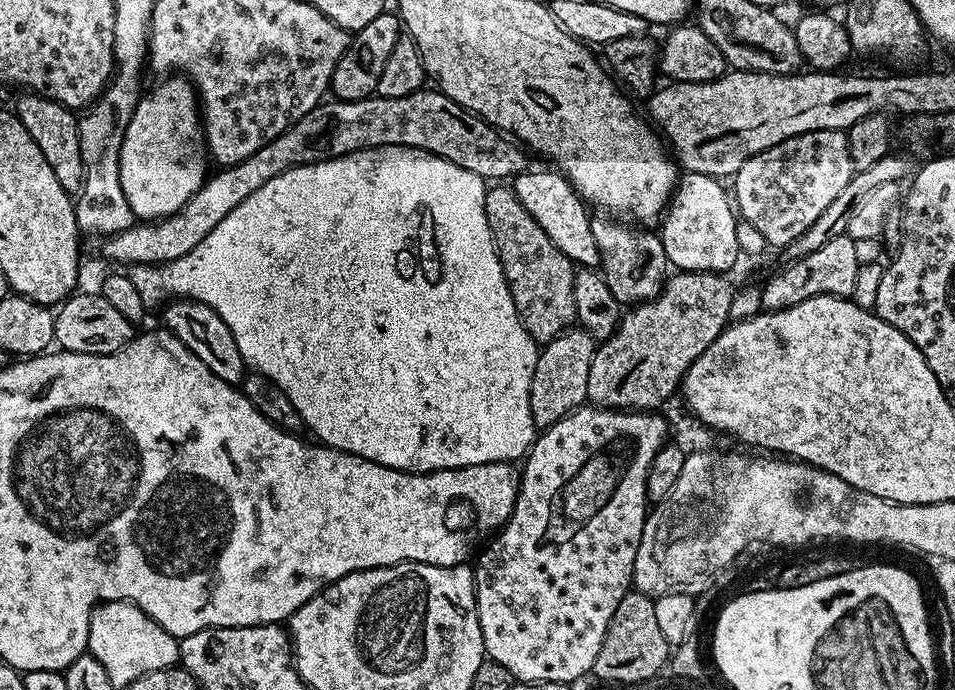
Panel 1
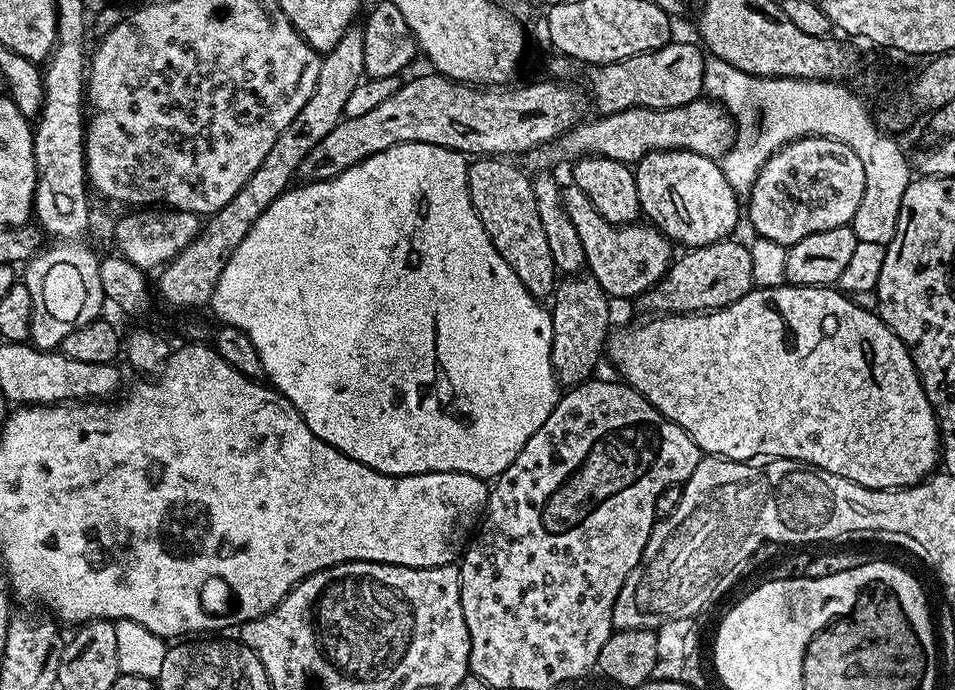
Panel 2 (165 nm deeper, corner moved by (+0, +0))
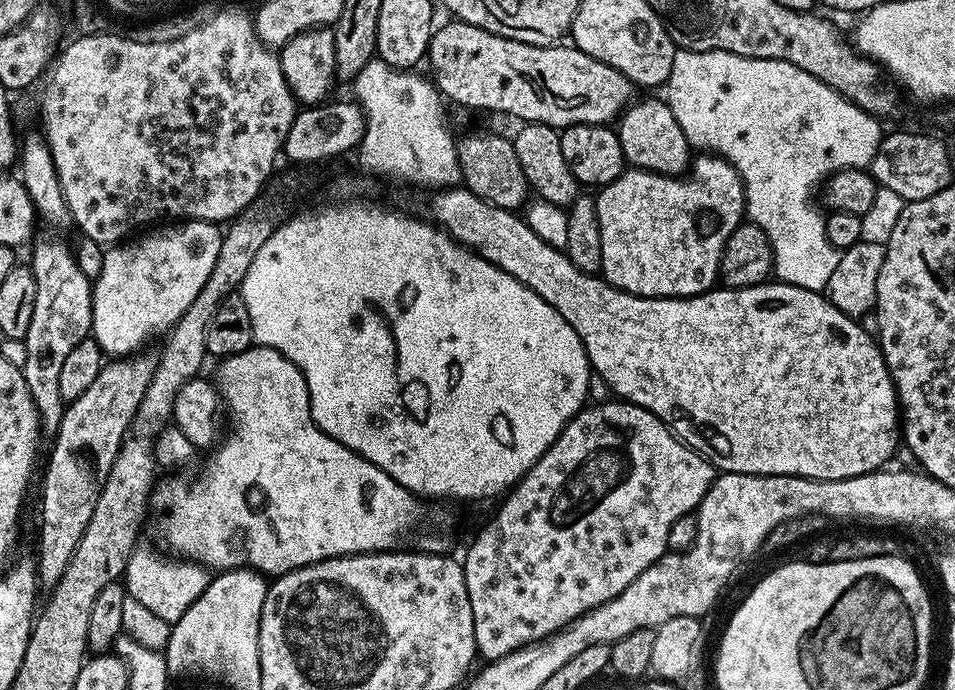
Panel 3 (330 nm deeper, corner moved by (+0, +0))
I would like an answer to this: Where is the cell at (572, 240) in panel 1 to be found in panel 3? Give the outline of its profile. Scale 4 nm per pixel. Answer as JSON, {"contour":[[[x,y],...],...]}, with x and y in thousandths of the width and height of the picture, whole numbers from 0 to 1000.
{"contour":[[[733,223],[724,233],[723,248],[716,254],[694,255],[688,249],[677,249],[671,243],[654,242],[653,251],[643,264],[631,268],[623,280],[624,309],[626,310],[626,333],[630,339],[630,386],[628,394],[631,404],[636,406],[641,416],[648,423],[658,423],[662,429],[681,429],[684,432],[715,432],[718,429],[734,429],[742,422],[751,410],[754,399],[754,375],[758,367],[760,351],[764,339],[780,317],[779,306],[779,265],[775,262],[775,254],[769,246],[764,233],[756,230],[749,223]]]}

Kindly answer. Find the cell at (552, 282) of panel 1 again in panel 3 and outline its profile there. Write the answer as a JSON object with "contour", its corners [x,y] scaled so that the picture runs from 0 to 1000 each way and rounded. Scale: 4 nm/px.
{"contour":[[[498,191],[495,197],[481,199],[477,203],[477,233],[482,242],[485,271],[501,281],[501,287],[523,301],[545,304],[550,300],[555,274],[551,252],[547,252],[547,241],[542,236],[542,223],[538,223],[538,212],[531,196],[528,199],[519,191]]]}

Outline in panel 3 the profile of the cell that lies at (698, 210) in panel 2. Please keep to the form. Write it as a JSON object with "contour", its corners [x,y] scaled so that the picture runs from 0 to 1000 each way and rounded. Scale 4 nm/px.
{"contour":[[[694,143],[670,145],[659,149],[649,164],[644,194],[649,201],[653,230],[661,242],[671,243],[677,249],[688,249],[694,255],[710,255],[719,251],[723,243],[723,210],[714,183],[706,171]]]}

